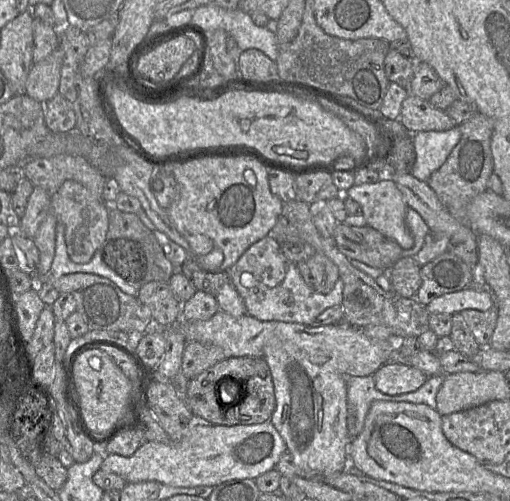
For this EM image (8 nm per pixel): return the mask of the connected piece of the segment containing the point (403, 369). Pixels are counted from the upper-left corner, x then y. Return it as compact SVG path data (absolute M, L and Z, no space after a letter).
M388 362L374 374L375 387L388 395L400 395L416 391L428 376L421 370L398 362Z

